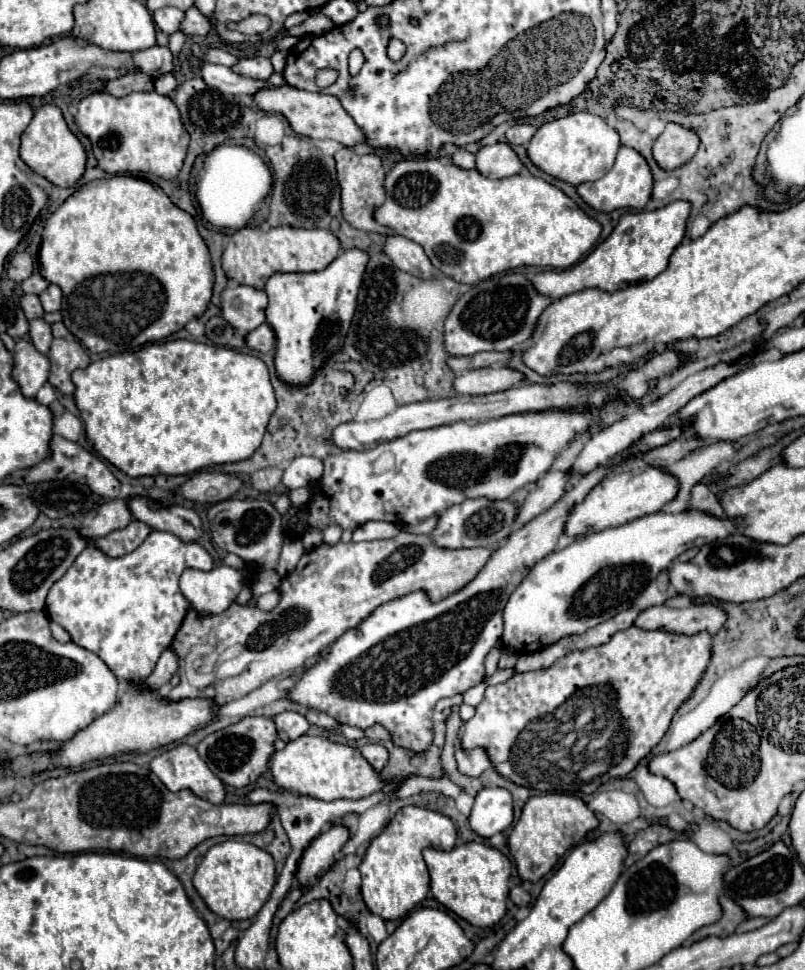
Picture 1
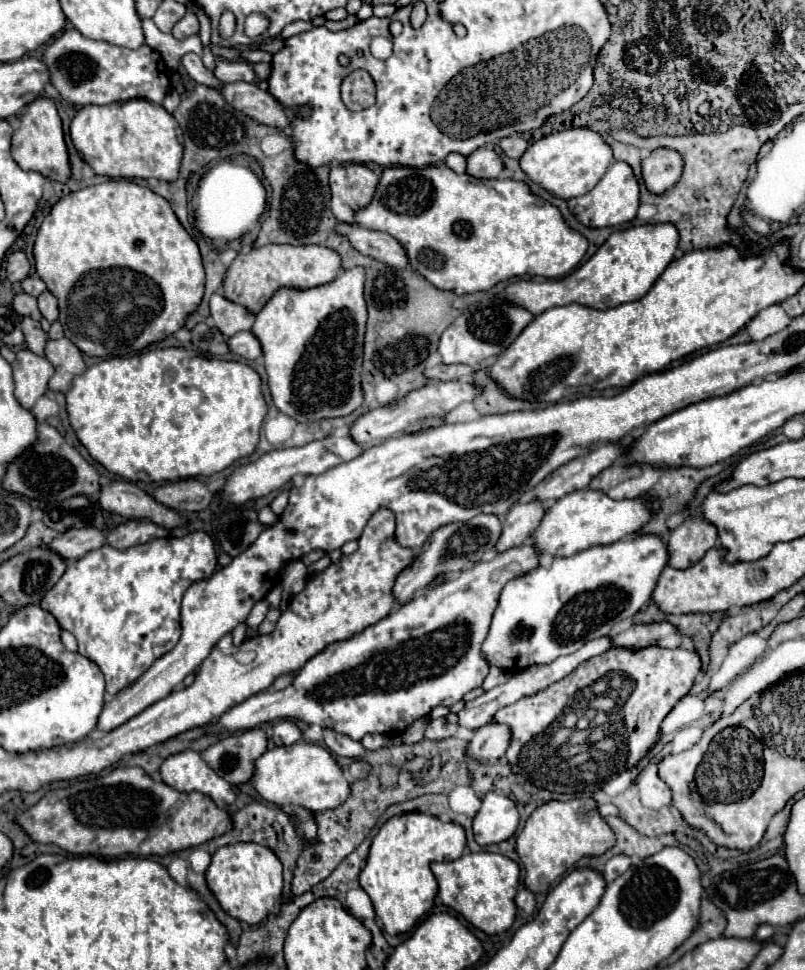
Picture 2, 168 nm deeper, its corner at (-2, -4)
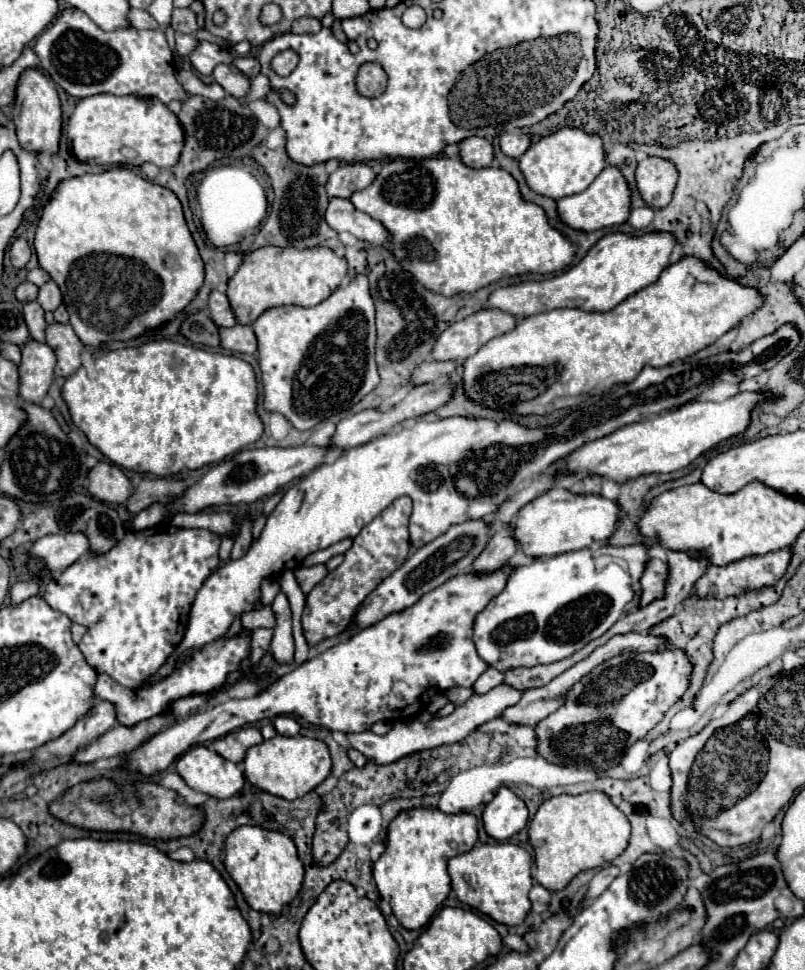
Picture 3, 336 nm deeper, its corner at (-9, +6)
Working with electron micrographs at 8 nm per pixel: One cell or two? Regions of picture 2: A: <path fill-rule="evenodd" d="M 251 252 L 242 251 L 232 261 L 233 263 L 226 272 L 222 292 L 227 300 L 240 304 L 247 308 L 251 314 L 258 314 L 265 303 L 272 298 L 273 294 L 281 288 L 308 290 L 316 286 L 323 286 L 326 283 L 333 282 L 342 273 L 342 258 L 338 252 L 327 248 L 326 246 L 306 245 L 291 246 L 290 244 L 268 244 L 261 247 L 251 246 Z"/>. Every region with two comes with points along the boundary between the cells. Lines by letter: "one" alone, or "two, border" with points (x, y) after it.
A: one

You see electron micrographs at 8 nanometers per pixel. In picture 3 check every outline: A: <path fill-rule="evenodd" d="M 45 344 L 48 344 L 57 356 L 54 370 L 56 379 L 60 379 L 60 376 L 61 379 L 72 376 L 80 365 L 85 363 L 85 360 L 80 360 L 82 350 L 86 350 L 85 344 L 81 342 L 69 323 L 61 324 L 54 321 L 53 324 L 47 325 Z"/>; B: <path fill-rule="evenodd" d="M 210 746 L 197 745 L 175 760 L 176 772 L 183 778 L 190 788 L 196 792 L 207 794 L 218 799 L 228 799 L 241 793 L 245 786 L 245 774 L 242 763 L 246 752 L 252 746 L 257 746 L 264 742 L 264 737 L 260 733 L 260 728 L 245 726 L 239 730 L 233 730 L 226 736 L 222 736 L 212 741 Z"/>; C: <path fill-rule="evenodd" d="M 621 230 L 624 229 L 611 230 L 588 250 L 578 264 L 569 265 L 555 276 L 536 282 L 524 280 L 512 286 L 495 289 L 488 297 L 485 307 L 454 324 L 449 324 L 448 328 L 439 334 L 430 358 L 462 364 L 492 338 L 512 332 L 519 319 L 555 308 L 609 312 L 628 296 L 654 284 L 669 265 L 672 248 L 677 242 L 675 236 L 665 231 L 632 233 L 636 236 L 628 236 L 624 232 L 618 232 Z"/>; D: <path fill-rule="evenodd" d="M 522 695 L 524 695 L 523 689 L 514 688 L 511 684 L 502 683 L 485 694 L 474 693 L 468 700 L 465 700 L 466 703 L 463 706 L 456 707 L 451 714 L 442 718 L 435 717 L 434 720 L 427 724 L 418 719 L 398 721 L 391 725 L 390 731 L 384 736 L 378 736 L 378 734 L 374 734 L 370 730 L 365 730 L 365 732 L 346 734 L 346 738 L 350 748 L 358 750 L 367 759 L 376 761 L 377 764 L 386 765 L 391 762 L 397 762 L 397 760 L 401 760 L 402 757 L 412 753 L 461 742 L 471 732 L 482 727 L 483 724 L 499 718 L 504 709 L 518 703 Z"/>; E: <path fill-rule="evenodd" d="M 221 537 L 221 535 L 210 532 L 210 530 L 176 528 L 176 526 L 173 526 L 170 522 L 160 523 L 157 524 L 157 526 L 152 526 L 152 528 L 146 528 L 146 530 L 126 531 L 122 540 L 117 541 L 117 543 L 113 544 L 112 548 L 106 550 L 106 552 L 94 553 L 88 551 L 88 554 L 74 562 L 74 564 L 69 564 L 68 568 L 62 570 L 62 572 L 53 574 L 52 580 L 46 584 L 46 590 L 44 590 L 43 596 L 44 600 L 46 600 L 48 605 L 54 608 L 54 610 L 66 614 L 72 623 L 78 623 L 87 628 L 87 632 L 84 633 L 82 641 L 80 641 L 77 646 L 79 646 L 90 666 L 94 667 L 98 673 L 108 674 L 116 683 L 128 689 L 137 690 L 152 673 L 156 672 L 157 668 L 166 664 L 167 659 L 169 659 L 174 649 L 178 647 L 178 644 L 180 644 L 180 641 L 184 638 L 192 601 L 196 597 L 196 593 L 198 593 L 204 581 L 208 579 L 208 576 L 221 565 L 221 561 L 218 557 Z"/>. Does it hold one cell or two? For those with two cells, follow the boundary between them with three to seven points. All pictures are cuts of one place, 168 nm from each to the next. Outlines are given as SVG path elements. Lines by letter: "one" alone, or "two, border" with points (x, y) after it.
A: one
B: two, border (209, 746), (219, 755), (241, 766)
C: two, border (486, 307), (497, 307), (519, 318)
D: one
E: one

